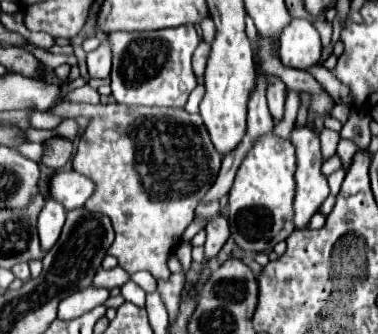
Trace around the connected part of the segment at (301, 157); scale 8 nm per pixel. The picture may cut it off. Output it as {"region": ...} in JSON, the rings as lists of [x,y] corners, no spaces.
{"region":[[[309,126],[293,128],[291,142],[297,148],[297,188],[293,202],[293,222],[295,228],[303,228],[329,196],[329,186],[327,178],[321,174],[321,150],[317,132],[313,132]]]}

